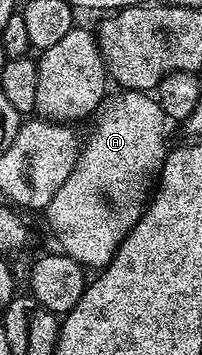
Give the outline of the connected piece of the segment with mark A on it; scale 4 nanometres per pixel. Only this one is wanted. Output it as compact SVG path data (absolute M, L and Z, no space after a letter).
M122 90L121 95L110 94L103 106L96 112L95 125L77 154L77 161L71 175L55 193L45 210L45 217L52 235L59 243L58 247L81 266L92 269L104 269L117 252L117 246L125 240L125 235L137 222L147 203L145 182L149 174L156 172L165 161L165 126L167 120L163 109L152 94L143 91Z

